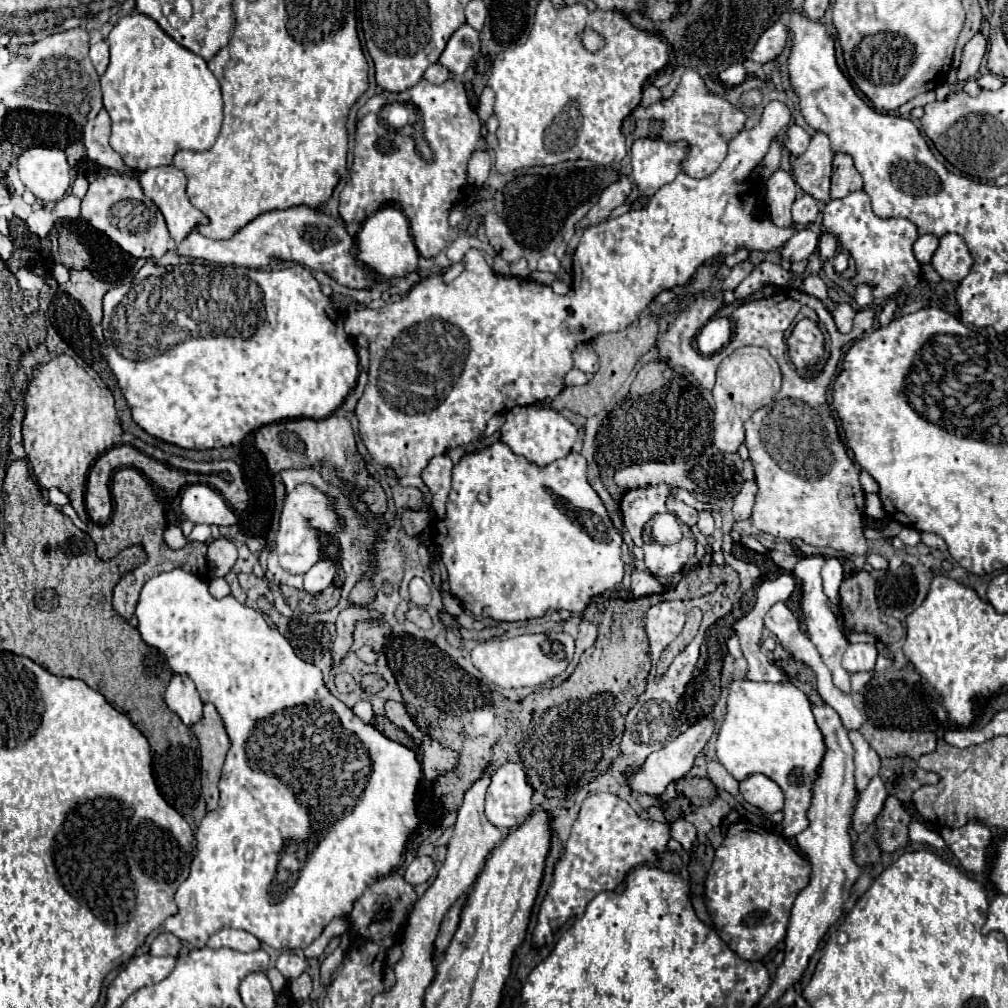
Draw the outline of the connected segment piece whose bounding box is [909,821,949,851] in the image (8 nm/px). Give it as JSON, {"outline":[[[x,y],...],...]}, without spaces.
{"outline":[[[913,821],[911,827],[909,827],[909,837],[913,843],[921,843],[921,845],[929,845],[933,849],[941,849],[941,851],[949,851],[947,843],[941,839],[939,833],[935,831],[929,831],[923,823],[919,821]]]}

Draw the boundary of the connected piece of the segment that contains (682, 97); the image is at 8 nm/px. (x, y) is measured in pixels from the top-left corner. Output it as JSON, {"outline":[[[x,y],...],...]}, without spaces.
{"outline":[[[685,71],[679,83],[679,89],[675,95],[667,101],[653,103],[651,107],[644,108],[639,105],[632,112],[636,120],[638,119],[661,119],[663,121],[663,131],[661,137],[667,141],[679,141],[685,139],[689,143],[689,155],[683,161],[683,169],[689,177],[703,179],[711,175],[719,163],[725,159],[727,153],[727,143],[743,129],[745,123],[745,113],[731,103],[727,103],[721,97],[715,97],[709,93],[705,87],[703,79],[695,71]]]}

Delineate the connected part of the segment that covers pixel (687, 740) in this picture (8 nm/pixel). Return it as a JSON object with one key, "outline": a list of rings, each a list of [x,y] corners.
{"outline":[[[713,717],[701,719],[699,723],[695,723],[693,727],[689,727],[685,733],[681,733],[673,743],[667,743],[663,749],[651,753],[643,763],[633,765],[633,775],[627,781],[627,787],[631,791],[637,793],[647,793],[647,795],[663,795],[667,785],[671,781],[677,781],[681,777],[685,777],[685,773],[693,767],[693,761],[697,757],[697,753],[705,747],[705,743],[709,741],[711,733],[713,733]]]}

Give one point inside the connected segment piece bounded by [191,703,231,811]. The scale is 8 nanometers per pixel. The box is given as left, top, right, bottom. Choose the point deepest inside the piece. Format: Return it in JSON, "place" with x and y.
{"place":[213,741]}

